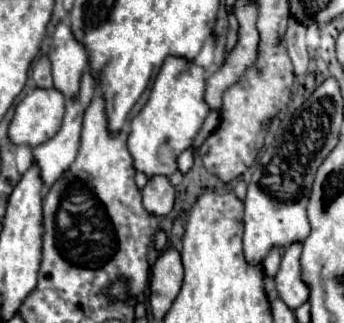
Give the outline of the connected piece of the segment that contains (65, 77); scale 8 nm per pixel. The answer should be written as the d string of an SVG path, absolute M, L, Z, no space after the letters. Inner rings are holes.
M60 21L56 25L48 57L52 61L54 87L62 91L66 97L74 97L78 93L80 75L88 67L88 55L84 45L76 41L66 21Z

